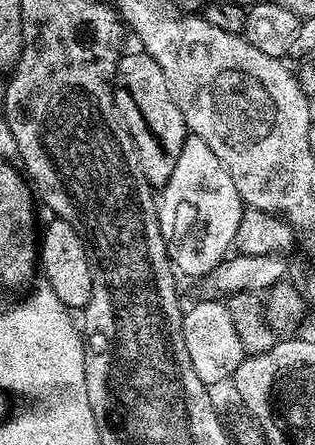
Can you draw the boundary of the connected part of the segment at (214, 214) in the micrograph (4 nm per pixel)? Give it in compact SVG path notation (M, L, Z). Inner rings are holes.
M186 136L183 151L179 151L179 163L175 163L175 171L171 171L171 179L160 190L157 201L157 222L174 270L178 274L186 273L189 277L202 276L201 278L212 273L213 268L220 265L234 248L233 240L235 231L239 231L242 212L243 202L239 191L235 191L235 183L231 183L231 175L227 175L223 163L219 163L215 156L215 151L211 151L211 147L203 143L203 139Z

